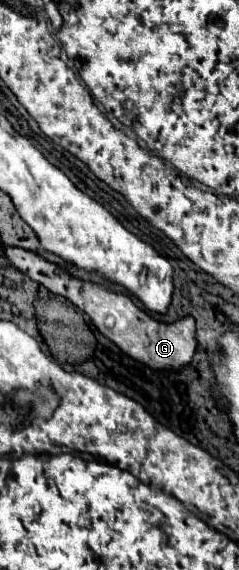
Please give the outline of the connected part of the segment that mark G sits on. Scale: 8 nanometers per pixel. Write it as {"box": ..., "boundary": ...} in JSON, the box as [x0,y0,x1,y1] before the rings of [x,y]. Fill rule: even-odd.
{"box":[39,277,197,369],"boundary":[[[43,277],[43,279],[53,279],[51,283],[39,283],[47,287],[51,293],[67,297],[75,307],[85,311],[91,321],[97,325],[97,329],[109,337],[121,351],[125,351],[129,357],[149,365],[151,369],[181,369],[187,365],[195,353],[197,339],[195,339],[195,321],[191,317],[185,317],[181,321],[175,321],[171,325],[155,321],[149,317],[145,311],[141,311],[129,295],[115,293],[111,289],[105,289],[103,285],[97,283],[87,283],[77,277]],[[113,317],[115,325],[107,327],[105,319]]]}

